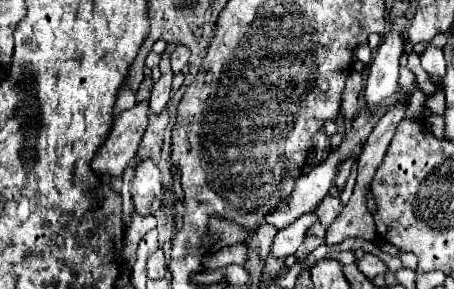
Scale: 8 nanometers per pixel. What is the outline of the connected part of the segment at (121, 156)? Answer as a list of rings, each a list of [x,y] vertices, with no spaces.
[[[148,101],[136,103],[132,109],[122,111],[114,121],[110,137],[96,153],[92,169],[98,175],[122,175],[124,167],[138,151],[146,125],[148,125]]]

